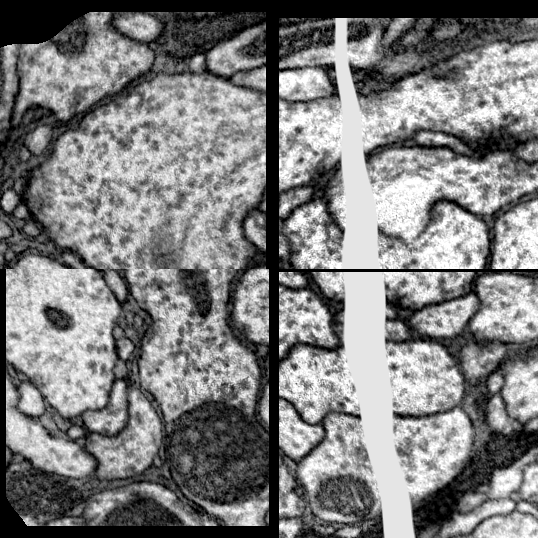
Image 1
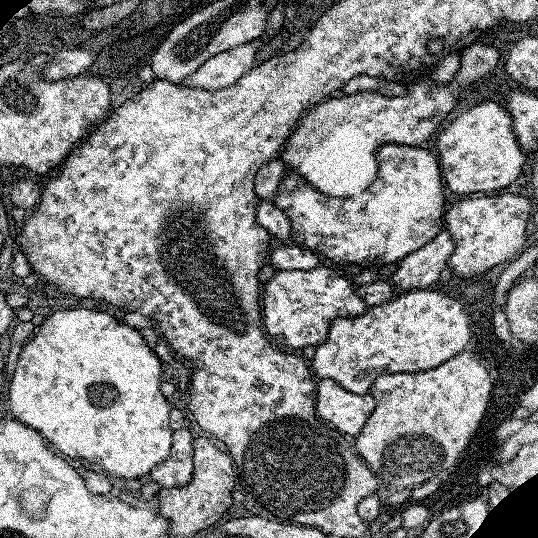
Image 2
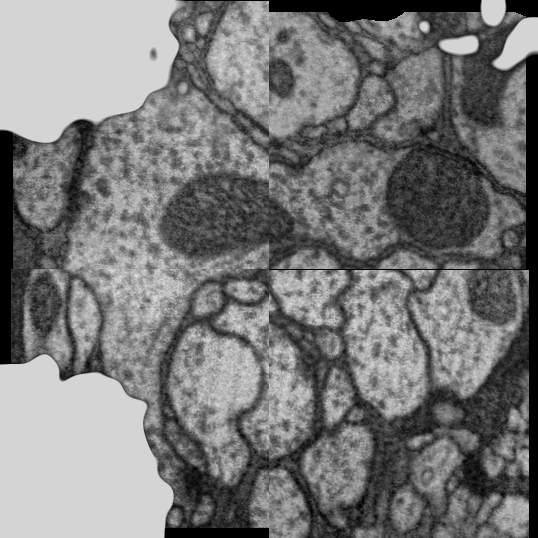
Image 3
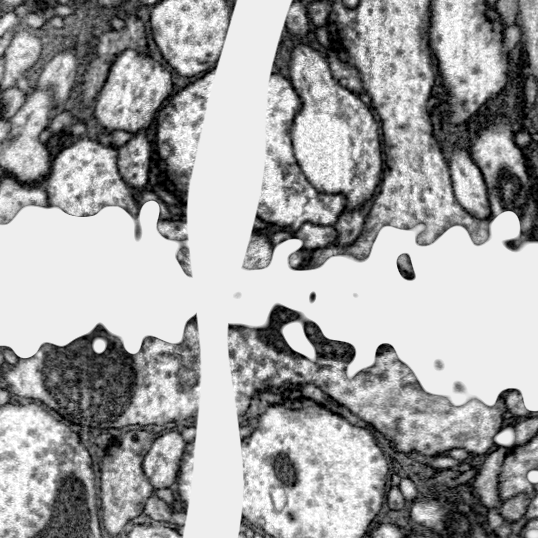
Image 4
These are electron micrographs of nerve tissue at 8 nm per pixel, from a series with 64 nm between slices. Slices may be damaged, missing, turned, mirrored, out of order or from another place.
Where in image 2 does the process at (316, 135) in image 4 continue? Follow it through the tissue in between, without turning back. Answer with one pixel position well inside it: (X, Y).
(334, 149)

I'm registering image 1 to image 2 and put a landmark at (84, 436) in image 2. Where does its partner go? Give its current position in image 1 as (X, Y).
(33, 353)

